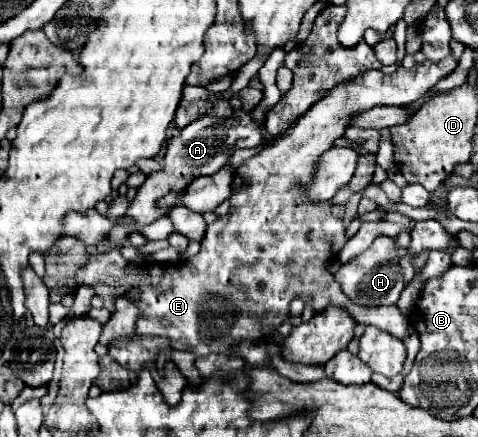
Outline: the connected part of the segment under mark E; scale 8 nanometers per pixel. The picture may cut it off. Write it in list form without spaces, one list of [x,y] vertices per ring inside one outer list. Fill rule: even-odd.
[[[450,55],[440,63],[416,63],[412,69],[400,67],[392,75],[384,75],[380,69],[364,71],[364,75],[344,81],[336,85],[324,99],[314,103],[300,119],[294,119],[272,143],[264,145],[264,149],[242,161],[236,169],[236,189],[230,197],[230,211],[224,217],[218,217],[214,223],[206,227],[202,249],[196,257],[188,259],[186,263],[170,265],[142,265],[136,273],[126,273],[128,261],[120,255],[118,249],[108,253],[92,255],[90,261],[78,269],[76,283],[78,285],[94,285],[96,295],[104,297],[104,307],[114,311],[114,299],[124,295],[130,287],[138,287],[142,291],[142,301],[136,301],[140,309],[140,317],[136,321],[136,335],[158,335],[168,337],[172,349],[180,351],[194,351],[198,357],[208,353],[224,353],[228,355],[230,349],[240,341],[262,341],[264,333],[278,329],[282,321],[288,317],[288,305],[294,297],[302,297],[304,303],[310,303],[316,311],[322,311],[328,303],[336,307],[346,307],[352,311],[357,324],[374,325],[380,331],[388,331],[390,335],[402,339],[408,333],[408,319],[402,311],[392,307],[356,307],[334,281],[332,273],[326,271],[326,265],[336,257],[336,253],[346,243],[346,225],[342,219],[332,215],[332,203],[312,203],[308,195],[304,195],[302,185],[314,179],[314,167],[324,151],[328,151],[338,137],[344,135],[346,127],[360,111],[368,111],[376,105],[410,105],[416,99],[424,97],[424,93],[434,87],[444,75],[448,75],[458,61]]]

